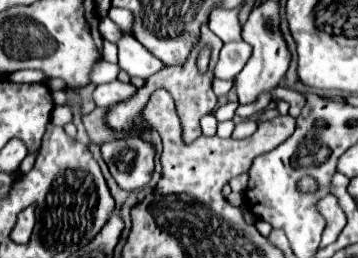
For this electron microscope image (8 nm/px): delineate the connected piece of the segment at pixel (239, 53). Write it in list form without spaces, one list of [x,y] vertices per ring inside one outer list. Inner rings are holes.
[[[244,40],[224,44],[222,46],[222,56],[220,56],[220,60],[214,68],[214,78],[224,78],[224,80],[236,78],[236,74],[248,62],[250,52],[252,52],[252,48]]]

